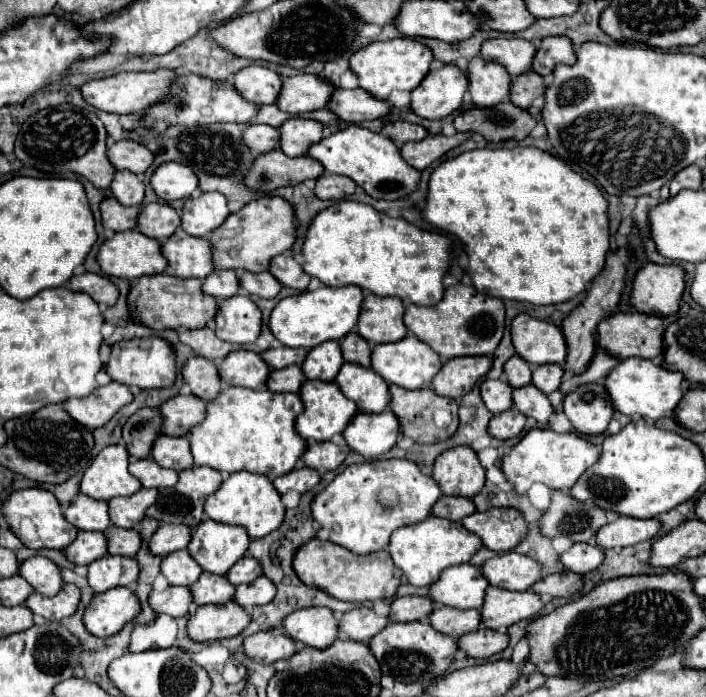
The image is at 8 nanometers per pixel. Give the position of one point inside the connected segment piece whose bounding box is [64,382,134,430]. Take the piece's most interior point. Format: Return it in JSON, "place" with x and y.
{"place":[95,410]}

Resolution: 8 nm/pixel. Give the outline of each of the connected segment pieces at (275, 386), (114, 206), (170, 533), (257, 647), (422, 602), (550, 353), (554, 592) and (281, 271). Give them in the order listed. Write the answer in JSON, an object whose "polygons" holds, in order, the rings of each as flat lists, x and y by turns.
{"polygons":[[[292,366,292,368,282,368,280,372,272,370,266,380,266,388,272,392,298,392,302,382,304,382,302,368]],[[106,198,100,202,100,214,102,214,102,226,112,232,132,230,136,228,136,216,138,208,126,208,116,198]],[[164,524,160,526,148,542,148,548,154,556,166,556,170,552,186,548,190,542,190,528,180,524]],[[268,630,268,632,258,632,248,638,244,638,242,652,248,658,260,660,264,664,272,664,280,658,290,658,298,650,298,644,288,638,282,630]],[[404,596,396,598,390,604,390,622,414,622,414,620,426,620,432,612,432,600,426,596]],[[518,314,512,320,512,344,516,354,530,366,540,364,564,364,566,342,562,330,550,322,536,320,528,314]],[[558,572,558,574,550,574,542,580,538,580,536,584,532,584,532,590,536,594,546,594,550,598,568,598,574,596,576,592,580,592,582,588,582,576,574,574,574,572]],[[290,252,272,258,268,272,272,276,276,276,276,280,280,280,282,286,288,286,294,290,306,290,306,286,310,282,310,276,302,272,302,266,292,258]]]}

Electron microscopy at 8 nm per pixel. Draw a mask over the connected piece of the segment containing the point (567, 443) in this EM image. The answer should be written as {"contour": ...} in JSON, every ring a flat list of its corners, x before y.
{"contour":[[532,428,502,458,502,472,506,482,514,488,516,494,526,494,528,488,536,482,542,482,552,490,568,492,572,484,582,476,582,472,592,464,596,464,598,456,600,456,600,450,590,442,586,442,576,432,556,434,550,428]]}

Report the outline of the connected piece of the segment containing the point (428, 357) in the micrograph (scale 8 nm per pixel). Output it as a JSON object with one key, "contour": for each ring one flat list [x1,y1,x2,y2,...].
{"contour":[[408,334,398,342,372,346,372,366,370,368,378,376,382,376,384,382,388,382,388,384,396,384,396,386,402,386,406,390,416,390,416,388,430,384,430,380,442,368,442,360,436,352,432,352,432,348,428,344,416,340,416,336]]}

